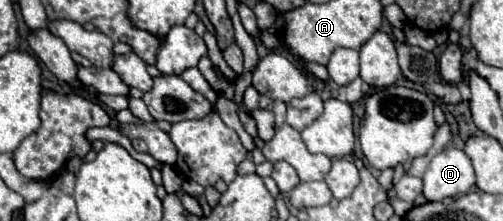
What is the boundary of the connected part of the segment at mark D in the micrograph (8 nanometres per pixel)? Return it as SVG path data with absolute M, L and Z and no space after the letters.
M444 148L430 160L422 182L426 200L458 198L474 188L474 168L462 150Z

